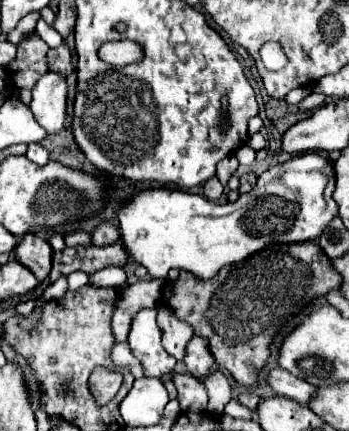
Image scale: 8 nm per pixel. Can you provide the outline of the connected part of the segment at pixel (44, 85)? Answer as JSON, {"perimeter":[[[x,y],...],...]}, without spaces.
{"perimeter":[[[54,72],[44,74],[32,88],[30,112],[36,122],[48,132],[54,134],[62,128],[66,118],[66,80]]]}

